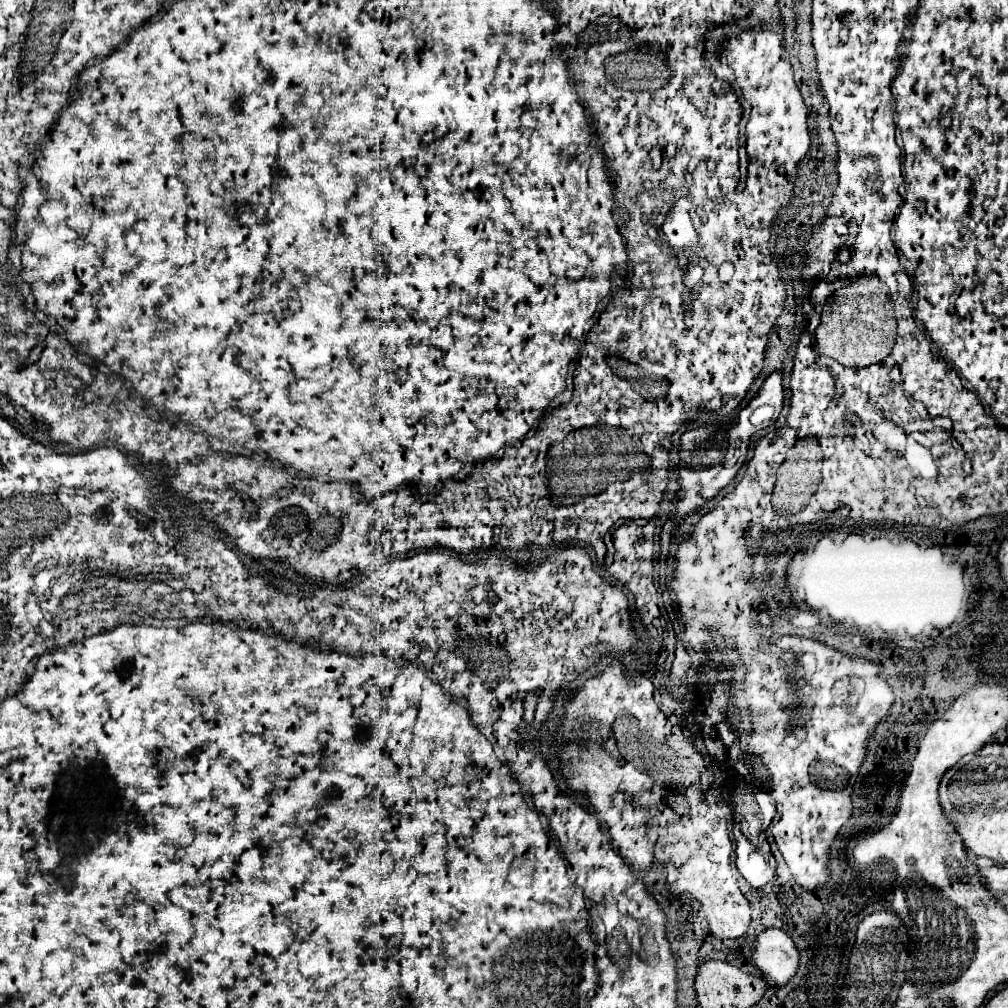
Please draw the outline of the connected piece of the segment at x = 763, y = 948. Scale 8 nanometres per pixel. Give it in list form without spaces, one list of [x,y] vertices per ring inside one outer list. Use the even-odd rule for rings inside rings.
[[[764,928],[754,938],[752,964],[762,976],[770,976],[772,984],[784,986],[798,970],[798,950],[784,930]]]

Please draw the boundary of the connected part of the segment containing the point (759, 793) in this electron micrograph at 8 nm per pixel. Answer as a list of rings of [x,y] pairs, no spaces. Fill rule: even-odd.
[[[754,788],[754,796],[756,796],[758,806],[760,806],[760,812],[762,812],[762,830],[764,830],[764,828],[768,828],[768,824],[772,822],[776,808],[774,808],[774,802],[772,802],[772,798],[768,796],[766,790]]]

